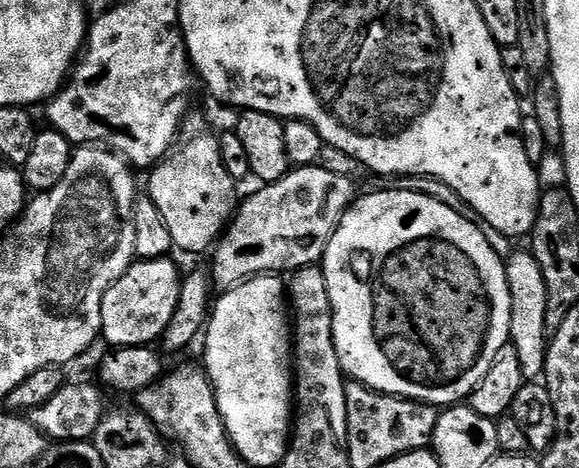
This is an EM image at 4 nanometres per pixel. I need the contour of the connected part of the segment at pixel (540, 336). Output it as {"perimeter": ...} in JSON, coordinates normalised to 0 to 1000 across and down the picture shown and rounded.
{"perimeter":[[[886,534],[876,547],[870,573],[874,575],[874,609],[881,609],[881,731],[888,746],[895,746],[895,774],[902,780],[907,812],[926,814],[940,799],[943,754],[950,712],[943,703],[943,592],[936,592],[936,566],[921,549],[917,534]]]}

